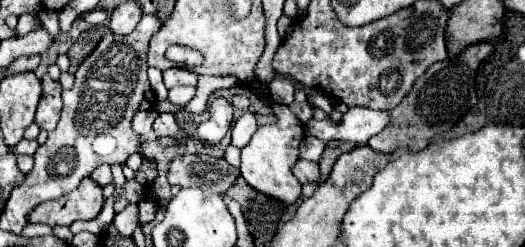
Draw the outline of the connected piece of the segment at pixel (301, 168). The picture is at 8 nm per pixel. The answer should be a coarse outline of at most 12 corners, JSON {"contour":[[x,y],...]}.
{"contour":[[299,159],[293,175],[301,183],[315,183],[319,165]]}

